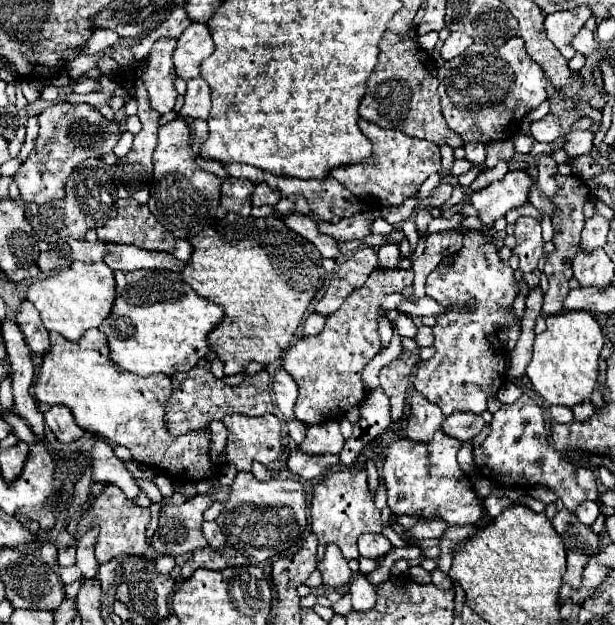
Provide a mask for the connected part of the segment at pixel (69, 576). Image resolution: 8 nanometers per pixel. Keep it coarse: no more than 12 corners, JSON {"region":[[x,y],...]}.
{"region":[[76,565],[58,567],[64,585],[82,579]]}

